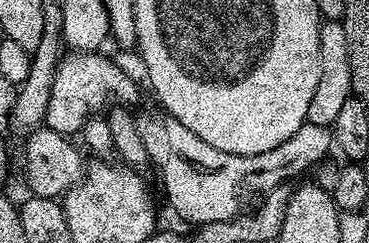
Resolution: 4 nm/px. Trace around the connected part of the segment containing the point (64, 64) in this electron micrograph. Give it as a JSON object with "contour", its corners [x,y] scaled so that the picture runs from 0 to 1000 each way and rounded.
{"contour":[[[190,210],[157,247],[149,329],[138,337],[138,403],[127,403],[127,469],[122,473],[119,523],[149,535],[163,560],[195,564],[198,543],[209,551],[222,539],[233,494],[274,461],[271,444],[293,412],[320,412],[314,424],[328,436],[360,436],[360,424],[371,412],[369,337],[322,267],[304,263],[290,235],[274,226],[247,214]]]}

